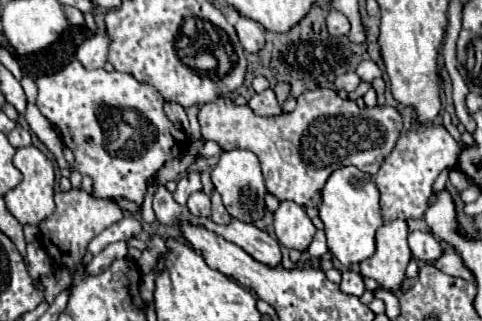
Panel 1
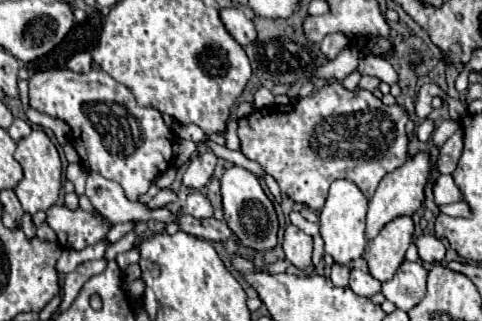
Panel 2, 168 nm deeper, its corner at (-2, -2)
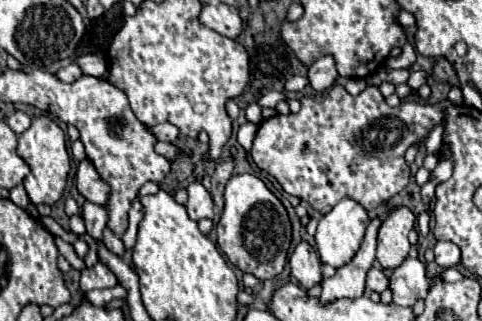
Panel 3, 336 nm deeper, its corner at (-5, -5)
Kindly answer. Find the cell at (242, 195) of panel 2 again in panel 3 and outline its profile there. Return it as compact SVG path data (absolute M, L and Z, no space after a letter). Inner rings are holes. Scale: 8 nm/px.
M233 174L224 191L224 208L217 222L217 244L241 272L269 280L283 272L291 246L291 222L281 200L253 174Z

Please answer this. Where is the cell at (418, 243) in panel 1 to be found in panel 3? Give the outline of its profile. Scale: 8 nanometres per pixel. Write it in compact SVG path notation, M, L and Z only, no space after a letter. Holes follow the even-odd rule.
M437 242L433 252L435 252L435 262L443 268L451 268L461 262L461 250L453 242Z

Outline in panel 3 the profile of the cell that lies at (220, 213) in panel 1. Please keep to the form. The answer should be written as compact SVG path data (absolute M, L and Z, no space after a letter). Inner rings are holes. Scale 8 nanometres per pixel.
M225 158L217 164L217 168L211 176L211 196L213 196L217 210L223 208L223 190L225 190L227 180L231 178L231 174L233 174L233 158Z

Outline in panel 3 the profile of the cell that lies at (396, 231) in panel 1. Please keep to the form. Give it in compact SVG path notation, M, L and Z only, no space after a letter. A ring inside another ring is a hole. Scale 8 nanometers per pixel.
M397 206L389 210L383 218L377 238L377 260L387 268L397 268L409 254L407 234L415 224L415 216L407 206Z

